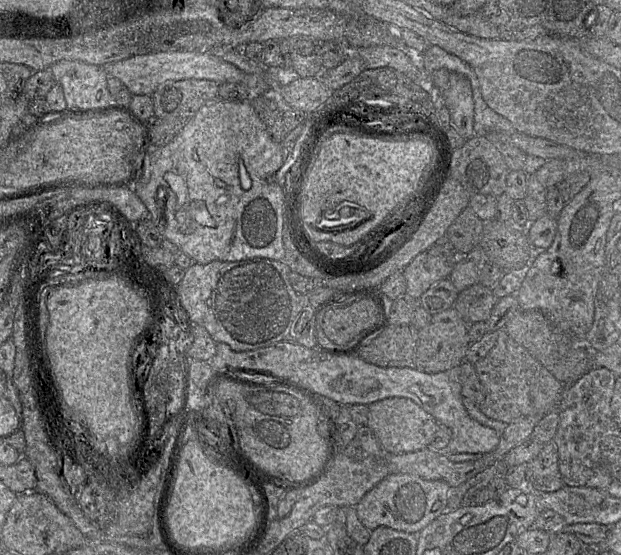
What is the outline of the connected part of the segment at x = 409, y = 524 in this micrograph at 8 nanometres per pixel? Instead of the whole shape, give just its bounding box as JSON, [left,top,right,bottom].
[355,474,451,533]

